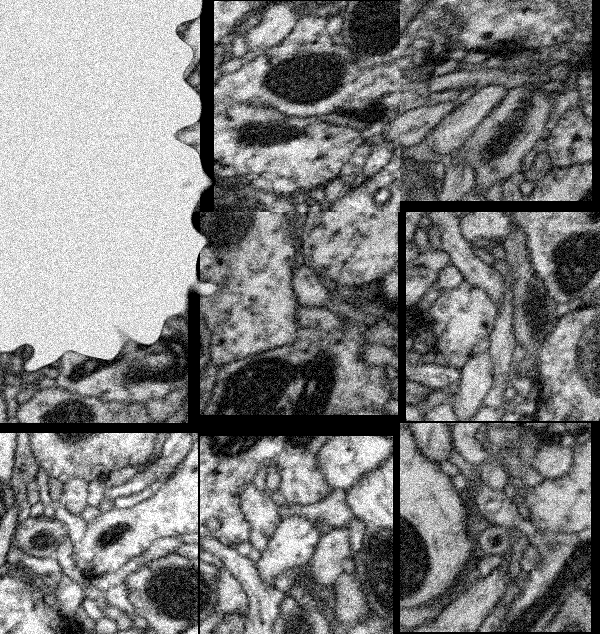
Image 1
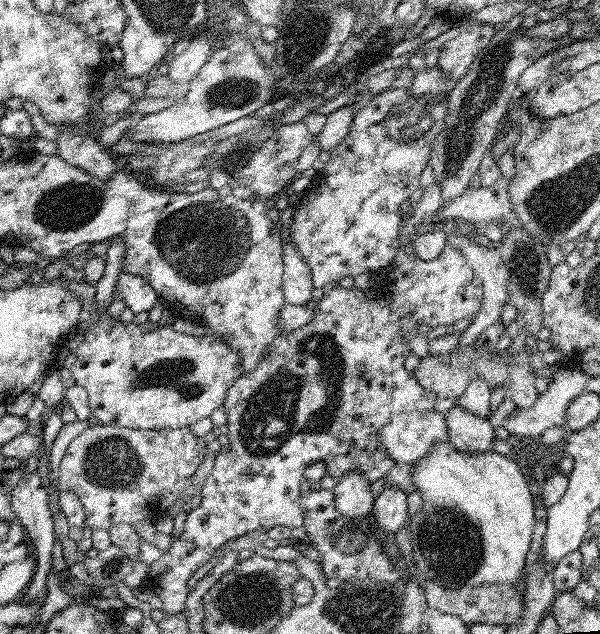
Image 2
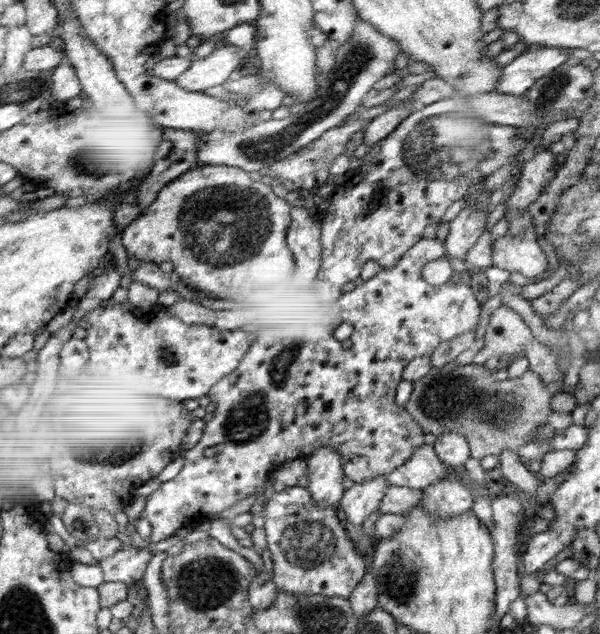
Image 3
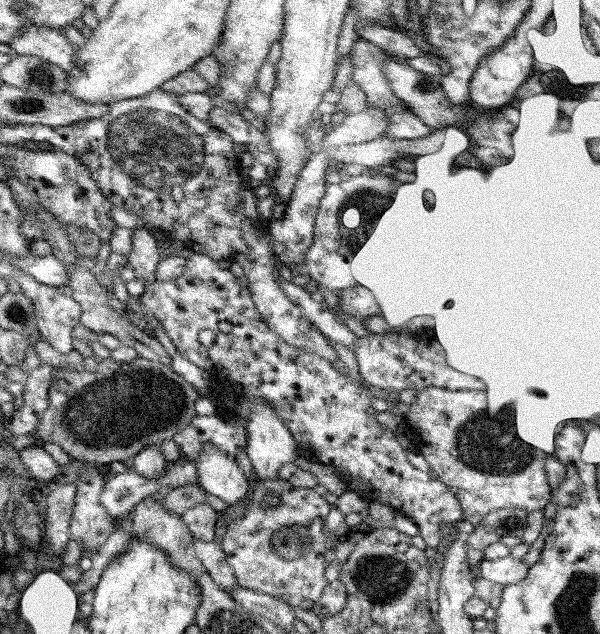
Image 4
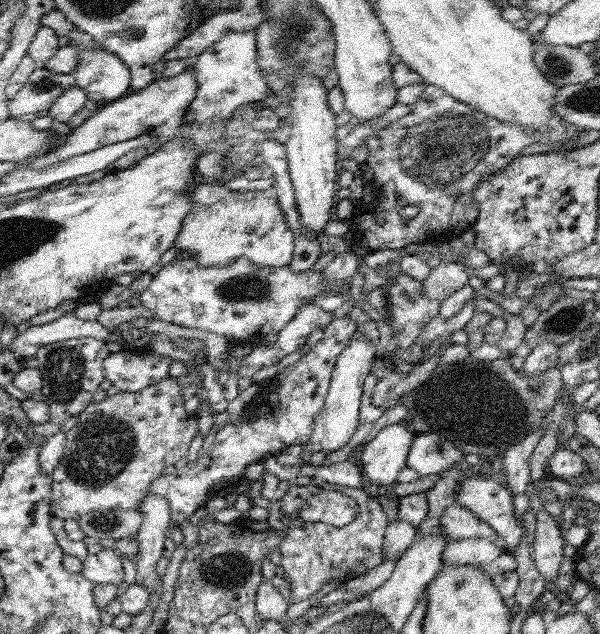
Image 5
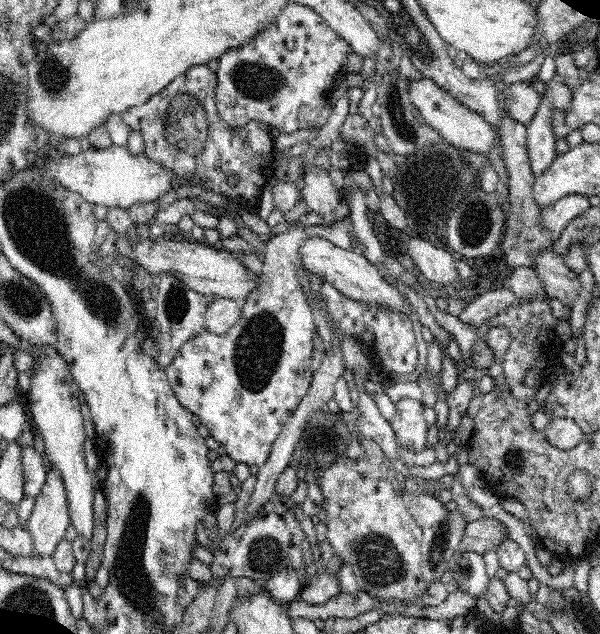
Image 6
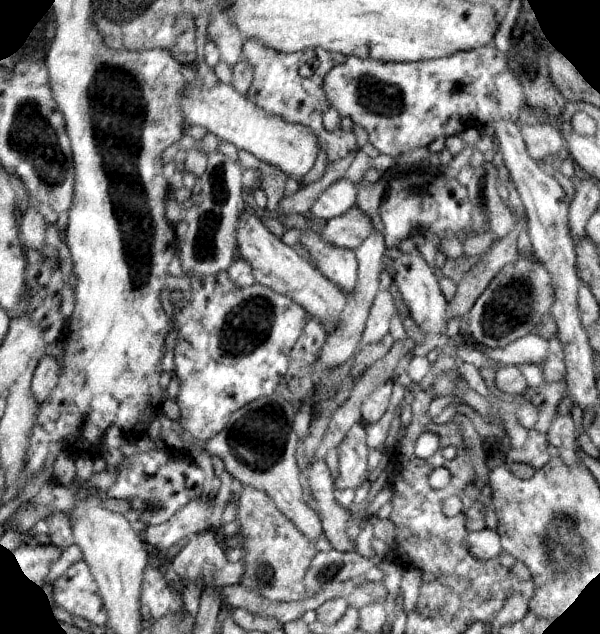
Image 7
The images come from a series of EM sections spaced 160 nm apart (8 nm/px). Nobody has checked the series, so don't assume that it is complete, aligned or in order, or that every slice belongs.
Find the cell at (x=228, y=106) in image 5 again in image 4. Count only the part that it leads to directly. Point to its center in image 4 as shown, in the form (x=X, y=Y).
(x=367, y=61)

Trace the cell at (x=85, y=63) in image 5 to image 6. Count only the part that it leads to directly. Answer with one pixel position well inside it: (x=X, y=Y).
(x=6, y=423)

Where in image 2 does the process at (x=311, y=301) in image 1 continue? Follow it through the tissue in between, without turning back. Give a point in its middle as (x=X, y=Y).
(x=298, y=286)

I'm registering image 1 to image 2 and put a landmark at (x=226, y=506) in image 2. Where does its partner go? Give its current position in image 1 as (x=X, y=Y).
(x=187, y=498)

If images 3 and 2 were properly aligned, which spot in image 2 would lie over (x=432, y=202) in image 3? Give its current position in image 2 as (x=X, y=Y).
(x=407, y=178)

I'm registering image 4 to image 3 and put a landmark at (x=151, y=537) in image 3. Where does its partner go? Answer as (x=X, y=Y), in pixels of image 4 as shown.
(x=448, y=537)

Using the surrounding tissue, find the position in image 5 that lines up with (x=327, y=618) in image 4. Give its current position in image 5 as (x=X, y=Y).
(x=272, y=618)

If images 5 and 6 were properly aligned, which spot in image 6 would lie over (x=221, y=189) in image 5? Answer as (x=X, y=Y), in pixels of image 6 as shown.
(x=153, y=351)

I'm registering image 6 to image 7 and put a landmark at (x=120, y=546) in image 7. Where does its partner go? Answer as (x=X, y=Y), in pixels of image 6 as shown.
(x=251, y=604)

